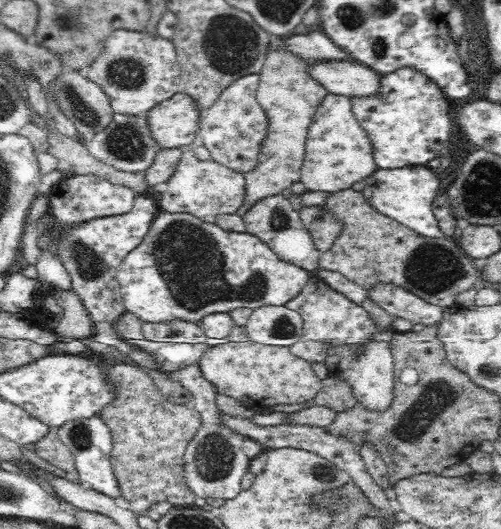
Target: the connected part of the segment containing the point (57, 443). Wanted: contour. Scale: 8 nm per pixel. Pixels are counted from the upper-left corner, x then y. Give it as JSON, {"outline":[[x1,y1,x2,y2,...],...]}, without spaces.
{"outline":[[50,428,50,432,44,439,35,444,35,452,46,463,64,471,69,475,74,475,77,471,73,454,60,438,55,428]]}

